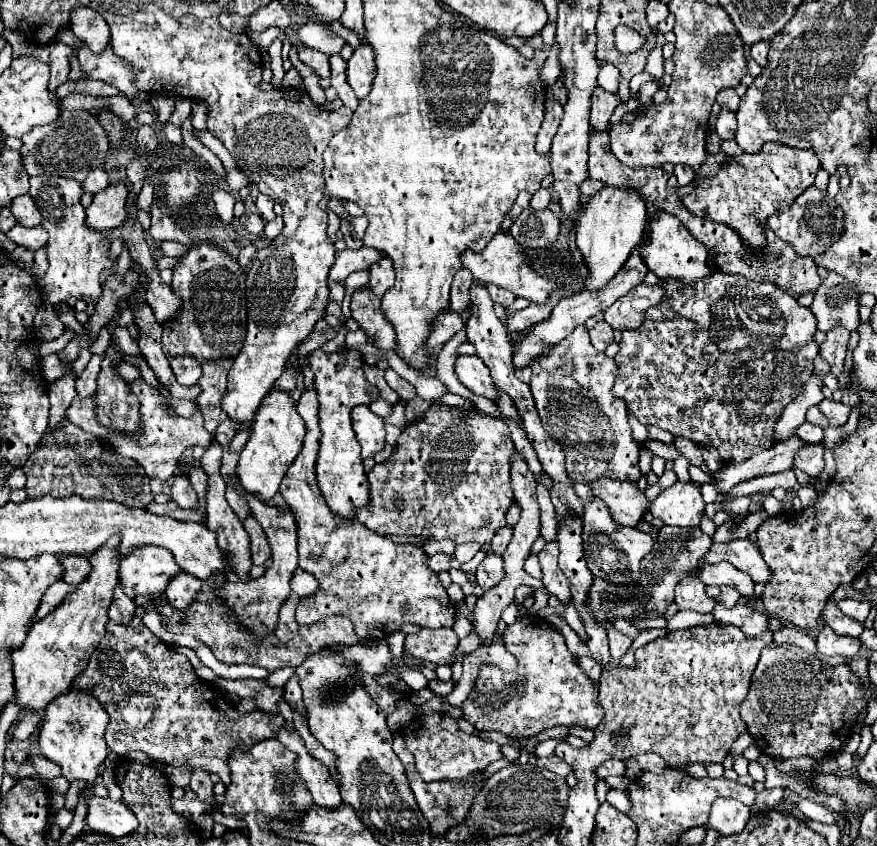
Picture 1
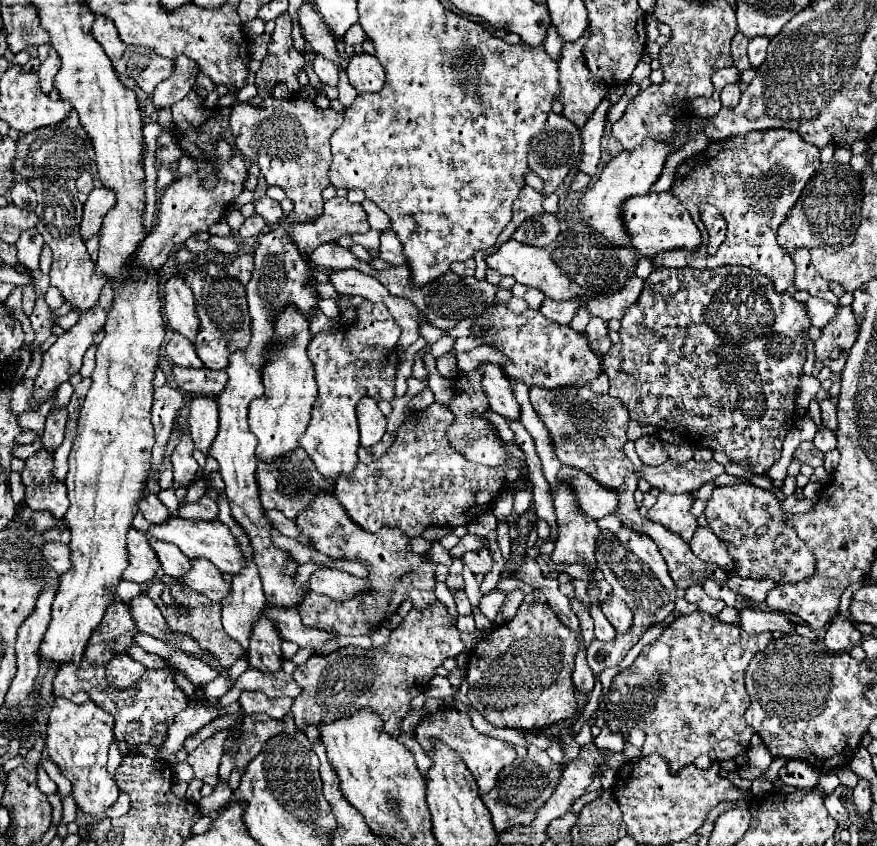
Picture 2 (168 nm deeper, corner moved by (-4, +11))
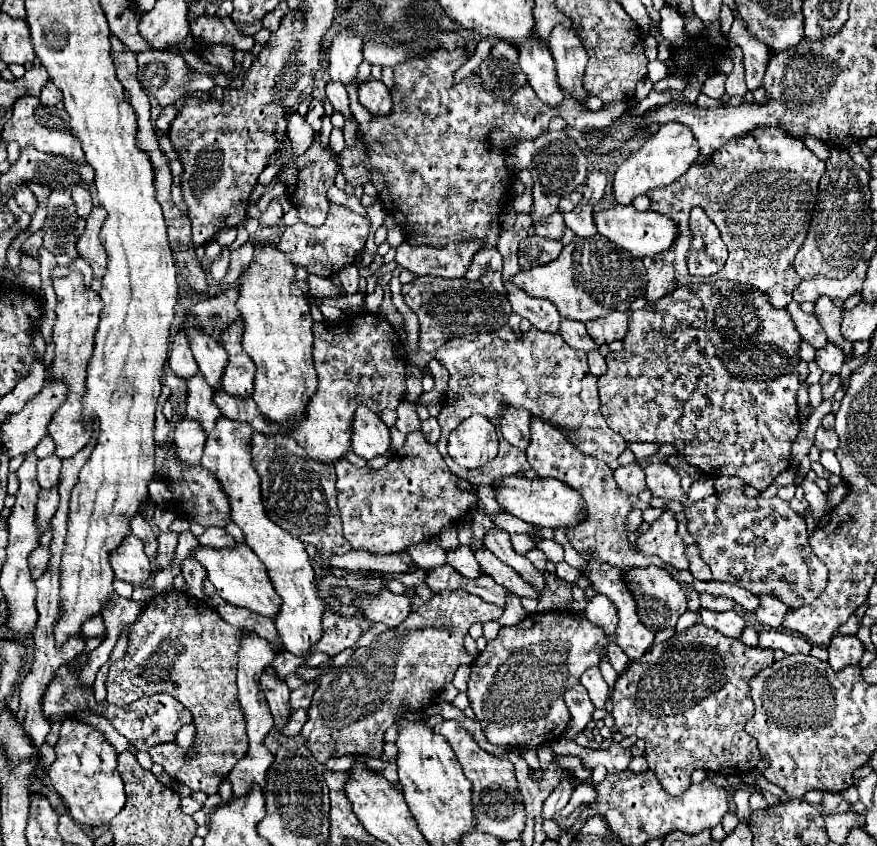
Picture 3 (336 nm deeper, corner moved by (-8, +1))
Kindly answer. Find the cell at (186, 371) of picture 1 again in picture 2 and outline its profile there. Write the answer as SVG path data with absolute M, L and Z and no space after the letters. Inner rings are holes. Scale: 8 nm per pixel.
M177 332L173 334L173 338L169 340L169 344L165 346L165 352L169 356L169 360L177 366L185 366L185 368L203 368L203 362L199 360L193 342L189 342L185 336L179 336Z

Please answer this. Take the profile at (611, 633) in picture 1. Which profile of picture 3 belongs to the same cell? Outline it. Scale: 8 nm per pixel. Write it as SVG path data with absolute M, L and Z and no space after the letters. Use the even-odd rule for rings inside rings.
M601 594L593 596L585 608L585 616L591 624L599 626L601 630L605 630L607 638L613 642L615 640L615 632L617 632L617 612L615 606L603 598Z

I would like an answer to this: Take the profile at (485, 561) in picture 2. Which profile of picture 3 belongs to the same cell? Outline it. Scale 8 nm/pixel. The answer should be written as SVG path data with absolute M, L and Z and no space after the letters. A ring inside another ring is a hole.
M459 546L457 550L447 552L447 564L451 564L459 574L463 574L469 580L475 580L483 574L479 564L475 562L473 550L469 546Z

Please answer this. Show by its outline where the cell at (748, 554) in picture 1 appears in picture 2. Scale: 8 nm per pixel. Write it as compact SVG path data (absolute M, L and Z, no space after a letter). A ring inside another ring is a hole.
M697 528L695 536L689 542L689 548L703 562L715 564L715 566L719 566L723 570L731 570L731 566L735 564L731 560L731 556L727 554L725 544L719 538L715 538L715 534L709 528Z

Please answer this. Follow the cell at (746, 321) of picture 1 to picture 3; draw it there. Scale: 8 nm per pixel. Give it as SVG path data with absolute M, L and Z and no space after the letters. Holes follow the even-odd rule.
M717 280L713 284L713 290L711 290L711 284L707 284L707 282L679 286L671 294L667 294L655 302L649 302L641 310L635 310L631 314L627 336L623 338L623 350L607 354L607 372L599 378L599 396L601 396L603 416L607 418L607 424L611 426L611 430L615 430L619 436L623 436L623 440L627 444L633 444L633 442L657 442L657 444L671 442L677 446L679 454L683 454L691 466L701 468L705 474L737 476L745 484L763 492L775 480L775 476L779 472L789 468L791 444L793 444L793 440L799 432L799 426L801 426L799 408L797 408L797 390L799 390L797 366L801 362L801 358L799 358L801 340L803 338L795 330L793 318L787 312L787 308L773 308L767 294L763 294L755 288L749 288L747 284L739 284L739 282L731 282L731 280Z

